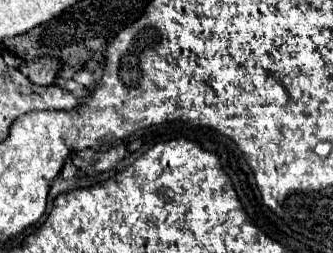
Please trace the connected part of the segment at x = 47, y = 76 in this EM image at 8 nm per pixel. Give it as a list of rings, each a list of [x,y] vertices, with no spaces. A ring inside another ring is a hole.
[[[41,56],[33,62],[27,62],[21,66],[21,72],[35,84],[39,86],[51,86],[57,78],[57,72],[61,70],[63,62],[59,58],[51,58],[51,56]]]

